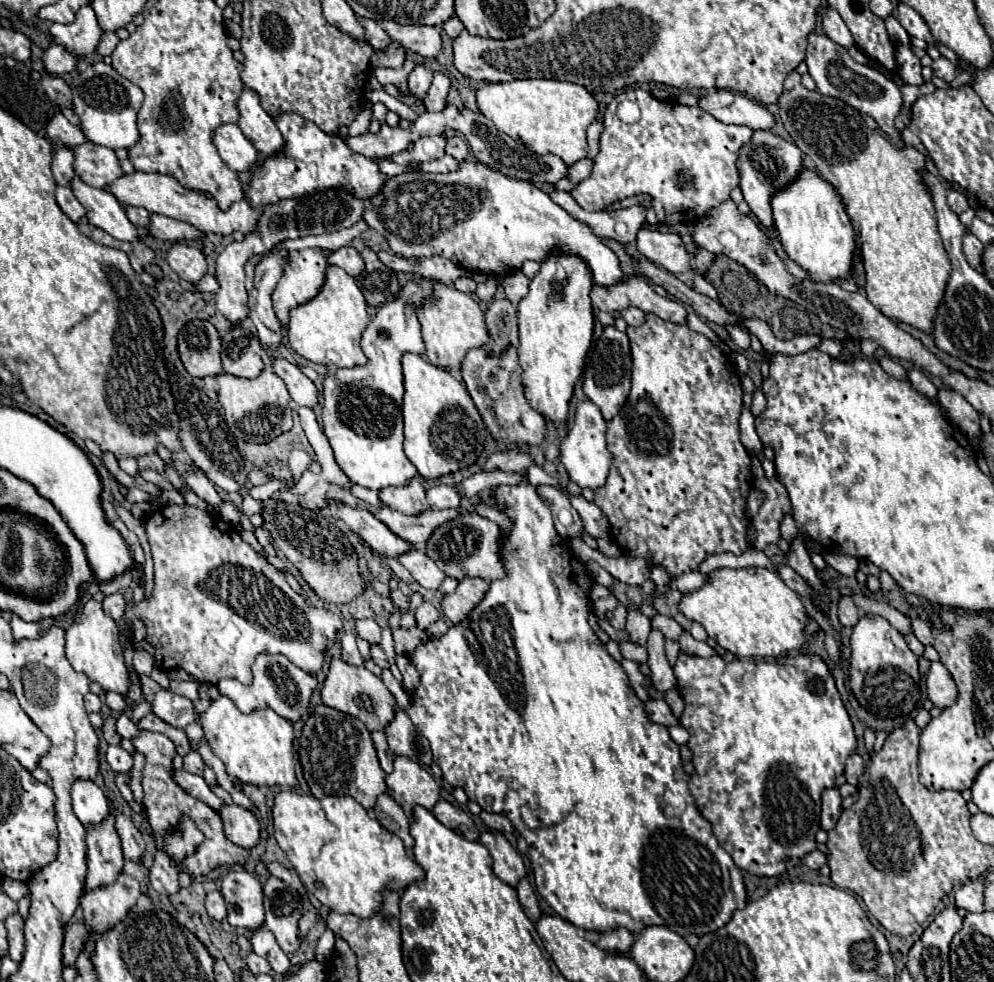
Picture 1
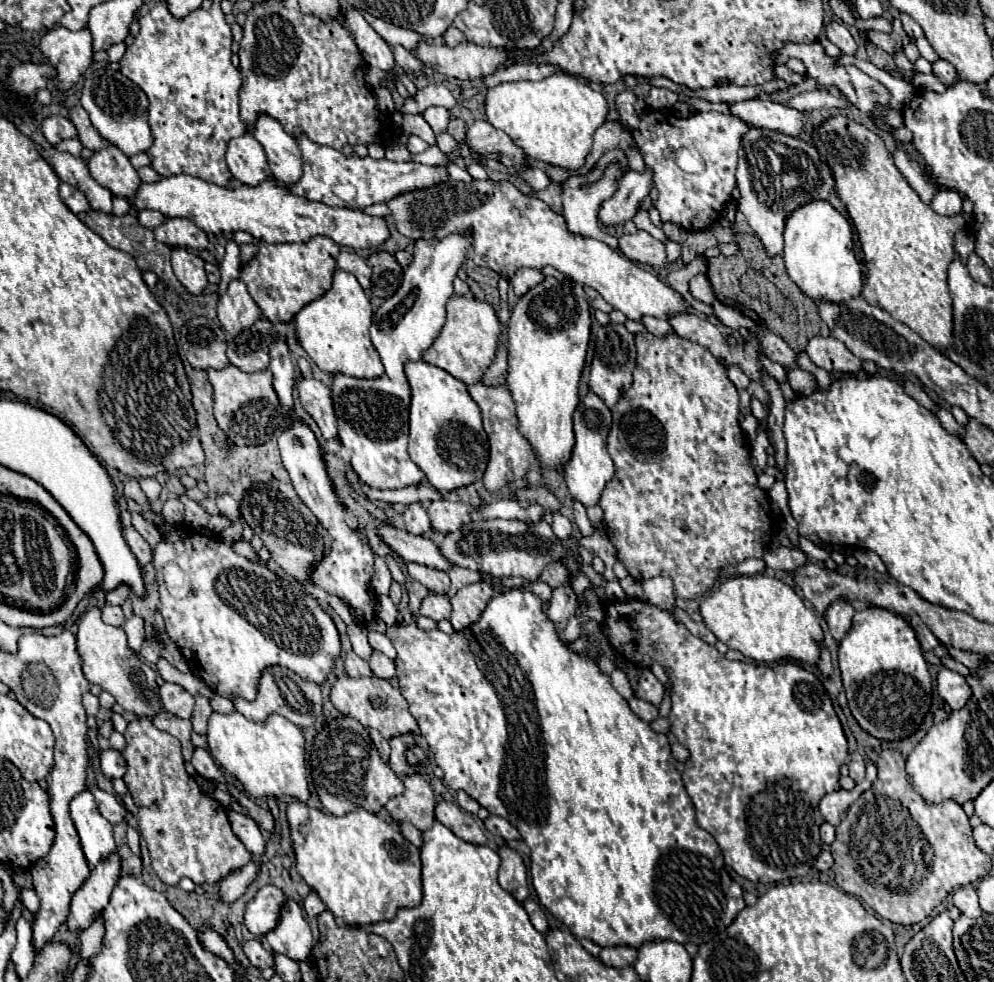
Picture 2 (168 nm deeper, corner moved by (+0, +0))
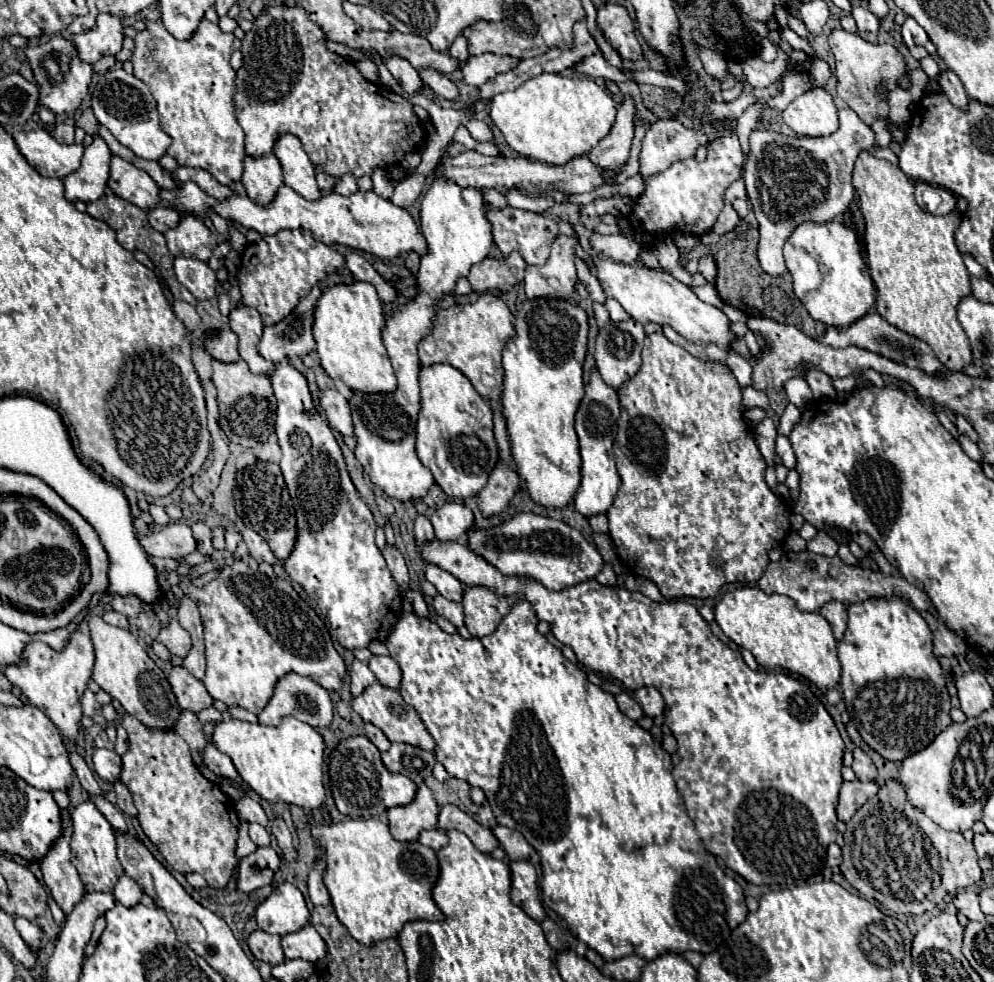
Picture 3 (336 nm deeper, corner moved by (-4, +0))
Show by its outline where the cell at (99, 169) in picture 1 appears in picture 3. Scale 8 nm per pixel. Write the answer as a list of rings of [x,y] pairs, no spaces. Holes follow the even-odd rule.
[[[111,156],[109,168],[111,172],[109,172],[107,186],[117,196],[121,196],[123,200],[129,200],[131,204],[137,204],[143,210],[149,210],[161,204],[159,186],[145,170],[139,170],[137,166],[129,164],[119,156]]]

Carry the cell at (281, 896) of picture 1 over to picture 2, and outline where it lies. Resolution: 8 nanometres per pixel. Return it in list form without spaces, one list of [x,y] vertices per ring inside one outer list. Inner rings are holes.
[[[289,900],[281,910],[281,920],[267,936],[267,942],[275,954],[283,954],[291,960],[307,960],[313,950],[313,936],[305,922],[301,908],[295,900]]]

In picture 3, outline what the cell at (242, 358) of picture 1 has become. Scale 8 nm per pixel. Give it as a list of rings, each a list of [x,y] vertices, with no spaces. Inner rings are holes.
[[[333,274],[329,276],[325,282],[321,282],[319,286],[315,286],[295,308],[295,314],[289,314],[285,320],[273,324],[273,326],[265,326],[263,328],[263,336],[261,336],[261,344],[257,344],[257,352],[261,352],[261,356],[265,360],[273,360],[273,364],[281,364],[281,362],[289,362],[291,356],[303,356],[303,354],[309,354],[313,348],[315,348],[315,340],[311,336],[311,326],[313,326],[313,306],[321,294],[321,290],[325,286],[331,286],[331,284],[337,284],[337,282],[351,282],[353,276],[339,276],[339,274]]]

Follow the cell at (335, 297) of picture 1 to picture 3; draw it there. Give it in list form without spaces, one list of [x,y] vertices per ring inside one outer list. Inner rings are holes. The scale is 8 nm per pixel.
[[[355,280],[351,284],[341,282],[341,284],[327,286],[315,304],[315,322],[313,322],[313,338],[317,344],[315,352],[317,352],[319,362],[325,368],[325,372],[331,378],[343,380],[351,390],[361,390],[361,392],[371,392],[371,394],[393,392],[397,388],[397,380],[395,380],[387,350],[385,350],[383,340],[381,340],[383,326],[385,326],[383,306],[381,306],[381,300],[371,284]]]

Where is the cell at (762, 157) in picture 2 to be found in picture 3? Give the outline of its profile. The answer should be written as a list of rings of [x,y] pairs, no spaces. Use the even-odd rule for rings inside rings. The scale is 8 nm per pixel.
[[[851,108],[839,110],[841,126],[825,138],[797,138],[773,130],[753,130],[749,136],[751,152],[745,164],[747,196],[759,222],[759,264],[769,276],[785,274],[783,244],[793,230],[807,220],[827,222],[843,214],[855,196],[851,184],[853,164],[861,150],[875,144],[873,130],[859,120]]]

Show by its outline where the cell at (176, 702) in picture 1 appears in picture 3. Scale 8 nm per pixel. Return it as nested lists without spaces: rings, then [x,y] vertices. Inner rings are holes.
[[[183,666],[173,668],[167,680],[173,688],[173,694],[181,710],[191,710],[193,714],[197,714],[199,710],[209,708],[213,704],[213,698],[207,694],[203,682],[195,680]]]

